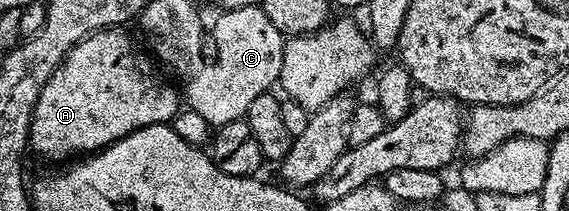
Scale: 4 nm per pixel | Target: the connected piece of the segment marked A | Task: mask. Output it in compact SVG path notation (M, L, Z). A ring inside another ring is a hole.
M116 27L100 29L96 33L91 33L89 37L83 37L64 56L64 61L56 68L54 75L50 75L50 79L38 95L38 103L34 107L32 122L28 128L28 144L31 152L37 158L40 156L48 161L67 162L81 155L98 153L113 145L115 141L121 141L126 135L146 128L147 125L171 122L173 120L171 117L179 111L180 105L182 109L181 98L177 90L175 93L156 74L157 66L153 58L143 48L141 49L124 34L124 31Z

